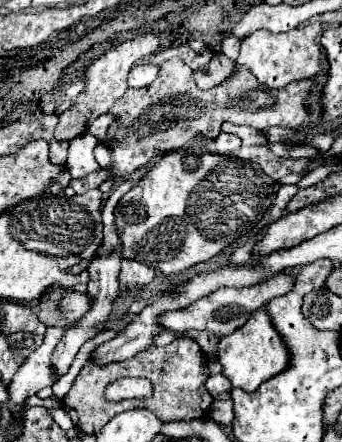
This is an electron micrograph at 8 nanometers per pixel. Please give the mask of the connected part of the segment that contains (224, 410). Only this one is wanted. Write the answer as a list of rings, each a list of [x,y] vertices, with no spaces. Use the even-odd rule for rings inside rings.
[[[213,401],[210,411],[211,418],[221,425],[230,425],[233,421],[233,402],[227,401]]]

